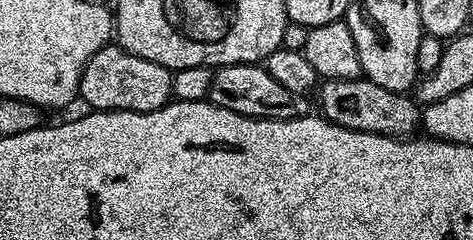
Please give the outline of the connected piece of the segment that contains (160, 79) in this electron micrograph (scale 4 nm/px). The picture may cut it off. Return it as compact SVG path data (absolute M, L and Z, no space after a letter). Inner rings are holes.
M110 44L99 48L83 67L80 101L85 101L90 111L126 110L127 112L155 112L169 105L173 98L173 71L163 64L143 60L122 46Z

